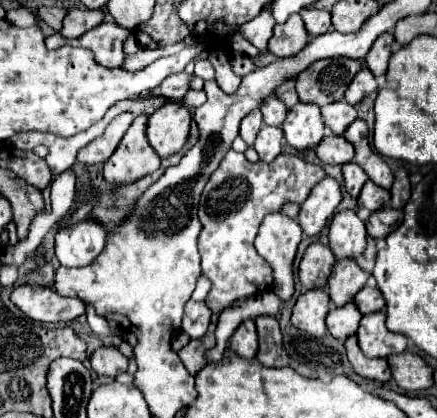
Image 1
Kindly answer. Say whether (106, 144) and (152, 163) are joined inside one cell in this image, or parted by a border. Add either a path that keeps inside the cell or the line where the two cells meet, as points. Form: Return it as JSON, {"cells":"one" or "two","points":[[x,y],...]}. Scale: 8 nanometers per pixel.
{"cells":"two","points":[[103,165],[116,151],[120,140],[122,140],[128,128],[132,125],[135,115]]}

